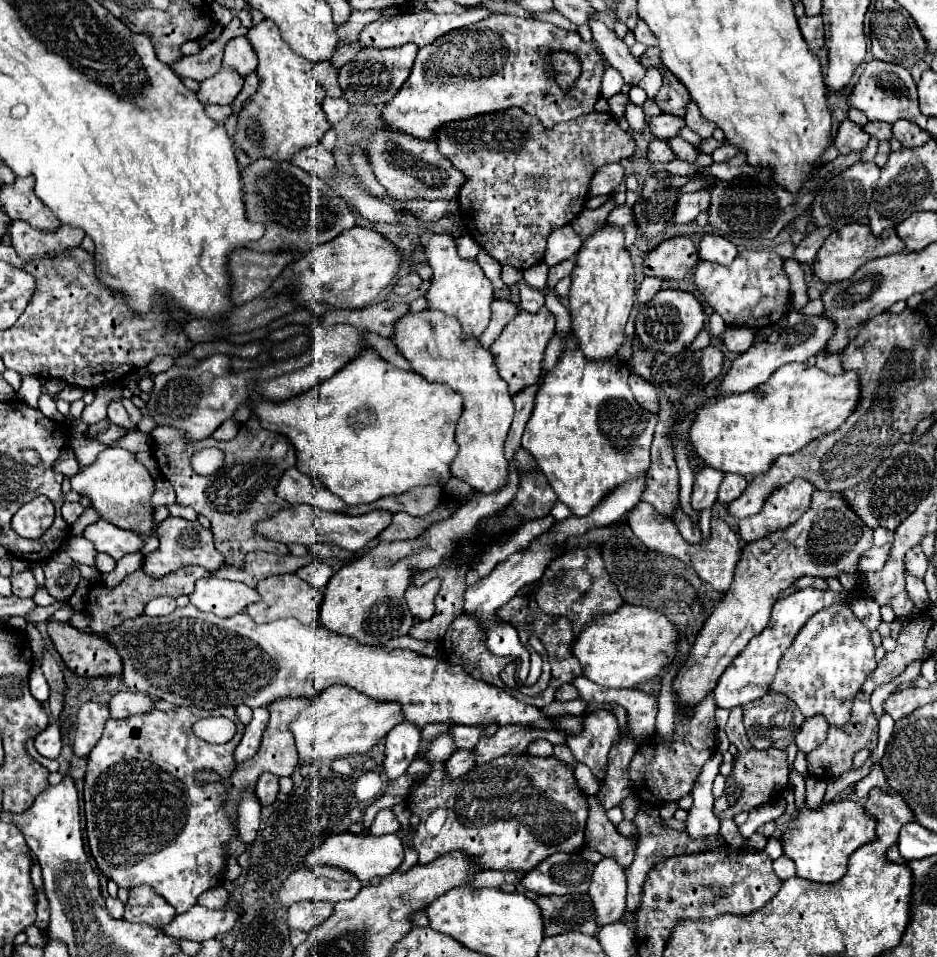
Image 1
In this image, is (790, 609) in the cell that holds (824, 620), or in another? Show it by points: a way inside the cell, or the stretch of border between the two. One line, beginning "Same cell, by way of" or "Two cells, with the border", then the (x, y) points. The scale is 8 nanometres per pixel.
Two cells, with the border (770, 686), (778, 671), (781, 657), (792, 645), (796, 634), (800, 633), (804, 624), (816, 612), (832, 604), (846, 602)

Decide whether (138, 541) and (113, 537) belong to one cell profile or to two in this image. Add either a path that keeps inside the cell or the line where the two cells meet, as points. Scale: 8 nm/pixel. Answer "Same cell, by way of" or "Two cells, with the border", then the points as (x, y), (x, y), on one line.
Same cell, by way of (126, 545)

